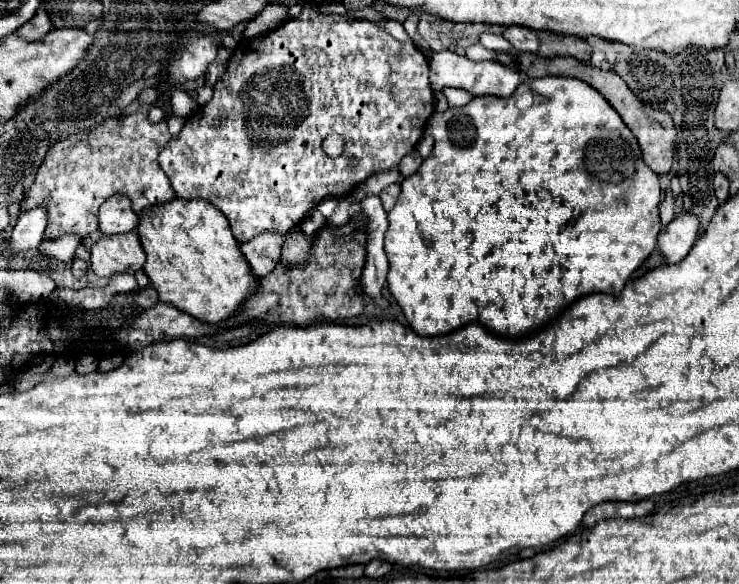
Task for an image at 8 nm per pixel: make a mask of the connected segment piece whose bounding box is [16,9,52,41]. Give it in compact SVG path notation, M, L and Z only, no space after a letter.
M38 9L36 15L16 31L16 35L24 37L24 39L36 41L36 39L42 39L50 29L52 29L52 23L50 23L46 11L44 9Z

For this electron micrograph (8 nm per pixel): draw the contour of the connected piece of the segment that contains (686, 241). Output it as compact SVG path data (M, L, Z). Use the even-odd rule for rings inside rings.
M692 213L676 215L658 235L658 247L666 255L668 263L682 261L692 249L700 233L700 221Z

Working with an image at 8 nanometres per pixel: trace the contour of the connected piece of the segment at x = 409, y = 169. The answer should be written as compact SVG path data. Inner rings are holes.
M414 149L414 151L410 151L406 157L402 157L402 161L400 161L400 173L404 175L404 177L410 177L410 175L414 175L416 171L418 171L418 167L420 167L420 163L422 163L422 157L420 157L420 153Z

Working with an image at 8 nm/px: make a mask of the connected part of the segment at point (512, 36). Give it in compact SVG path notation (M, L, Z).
M506 27L504 29L504 39L516 49L516 51L528 51L528 53L538 53L538 35L532 29L526 27Z

